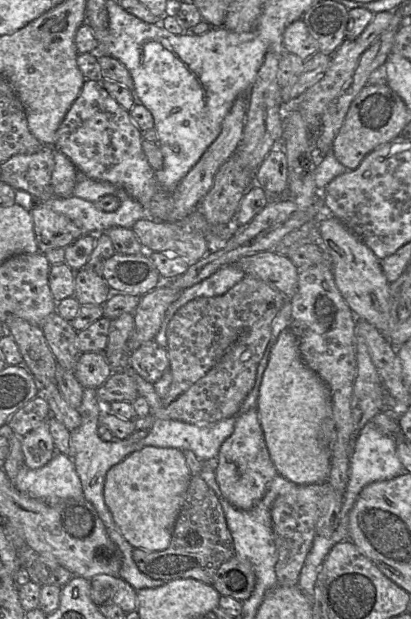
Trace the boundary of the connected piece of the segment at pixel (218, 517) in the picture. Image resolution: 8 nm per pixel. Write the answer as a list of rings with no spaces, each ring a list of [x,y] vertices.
[[[192,476],[190,479],[168,548],[162,551],[134,548],[132,552],[138,569],[152,579],[195,579],[210,585],[213,584],[218,568],[234,555],[233,538],[223,509],[214,491],[200,476]]]

